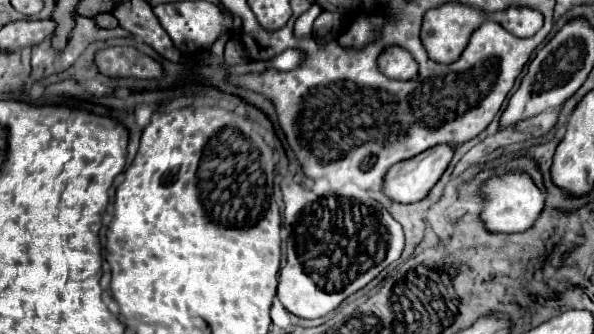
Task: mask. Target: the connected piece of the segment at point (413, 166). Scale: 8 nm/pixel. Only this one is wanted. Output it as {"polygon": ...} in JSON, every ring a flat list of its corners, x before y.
{"polygon":[[437,145,419,153,417,157,393,165,383,179,385,197,395,203,421,201,447,169,451,155,453,147]]}

